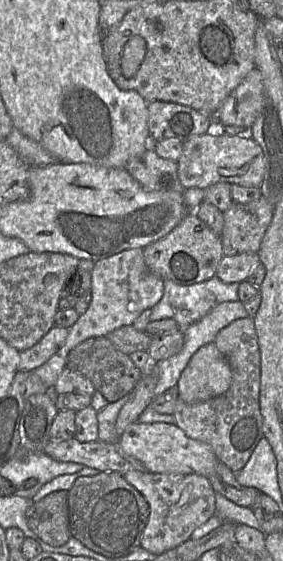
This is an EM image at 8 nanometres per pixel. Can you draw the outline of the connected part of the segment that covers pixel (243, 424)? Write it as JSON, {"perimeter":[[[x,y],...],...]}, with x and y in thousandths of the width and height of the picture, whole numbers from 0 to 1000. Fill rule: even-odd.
{"perimeter":[[[890,565],[845,567],[777,588],[753,608],[806,643],[820,681],[809,693],[760,709],[668,720],[625,711],[618,758],[664,779],[746,797],[770,820],[830,845],[859,836],[912,788],[933,781],[919,734],[919,622]]]}

